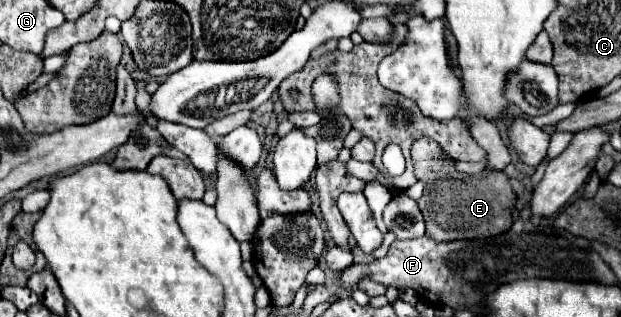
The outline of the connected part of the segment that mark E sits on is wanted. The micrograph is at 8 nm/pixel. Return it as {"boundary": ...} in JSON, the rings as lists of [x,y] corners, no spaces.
{"boundary":[[[421,138],[417,144],[413,144],[411,158],[413,158],[413,164],[415,164],[417,180],[427,182],[427,190],[419,198],[419,206],[421,206],[421,212],[425,216],[429,238],[437,238],[437,242],[463,240],[463,238],[475,240],[475,238],[497,236],[497,234],[503,234],[511,228],[513,210],[515,210],[515,204],[517,204],[517,194],[513,192],[513,186],[511,186],[505,172],[493,170],[489,174],[479,174],[479,176],[469,176],[469,174],[455,172],[453,170],[455,162],[449,160],[449,158],[441,158],[441,148],[433,140],[425,140],[425,138]]]}

